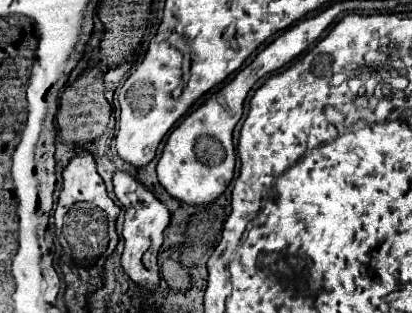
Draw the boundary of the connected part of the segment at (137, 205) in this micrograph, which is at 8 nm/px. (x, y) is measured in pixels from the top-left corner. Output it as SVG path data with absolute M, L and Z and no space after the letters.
M115 170L113 174L113 188L117 200L125 208L125 224L123 224L123 238L125 238L125 250L121 256L121 266L129 274L133 282L137 282L143 288L155 288L159 284L159 266L157 266L157 252L163 244L163 230L171 222L171 214L167 206L145 186L141 184L133 174Z

